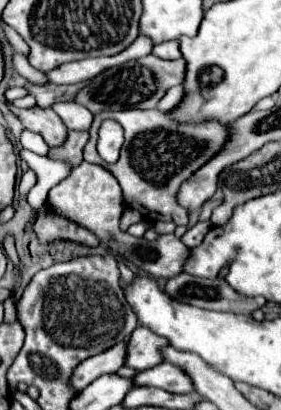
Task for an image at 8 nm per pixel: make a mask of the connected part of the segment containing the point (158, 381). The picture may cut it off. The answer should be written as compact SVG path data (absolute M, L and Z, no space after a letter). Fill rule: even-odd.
M161 362L155 368L141 370L137 376L133 376L133 386L153 386L173 394L193 392L193 384L187 378L187 374L181 368L167 362Z

